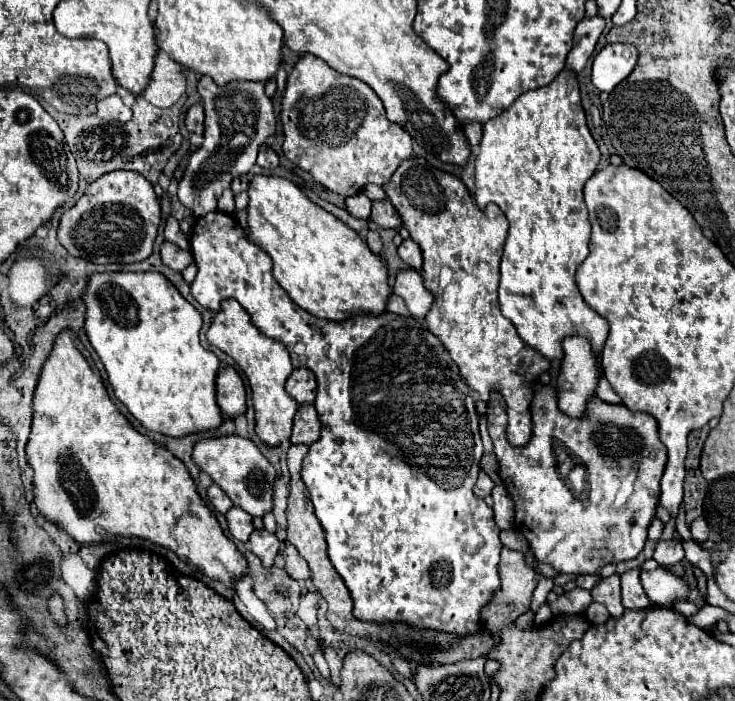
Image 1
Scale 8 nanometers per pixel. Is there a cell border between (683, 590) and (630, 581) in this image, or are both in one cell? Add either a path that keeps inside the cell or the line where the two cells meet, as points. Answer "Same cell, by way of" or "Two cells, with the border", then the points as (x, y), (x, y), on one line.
Two cells, with the border (641, 569), (639, 579), (647, 597), (663, 607)

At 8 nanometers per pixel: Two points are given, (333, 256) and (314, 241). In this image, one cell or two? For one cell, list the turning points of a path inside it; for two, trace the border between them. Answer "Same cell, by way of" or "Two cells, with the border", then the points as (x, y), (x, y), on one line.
Same cell, by way of (325, 246)

